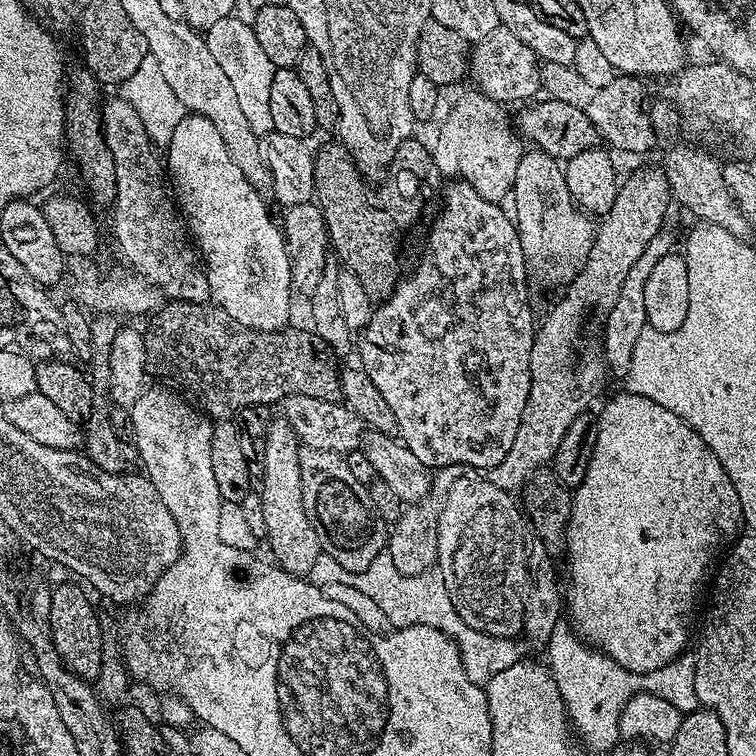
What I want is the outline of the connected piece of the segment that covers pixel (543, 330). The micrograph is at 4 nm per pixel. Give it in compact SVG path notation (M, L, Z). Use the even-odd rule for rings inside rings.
M659 167L640 168L619 185L613 206L599 221L584 268L567 282L564 297L553 306L544 325L535 329L530 350L530 398L526 398L526 410L522 410L510 454L490 472L499 488L519 489L529 474L543 469L558 450L570 422L589 407L588 399L599 390L606 368L597 345L595 348L584 333L588 315L595 308L603 309L614 302L622 278L642 258L642 250L646 250L650 238L662 230L668 204L668 178Z

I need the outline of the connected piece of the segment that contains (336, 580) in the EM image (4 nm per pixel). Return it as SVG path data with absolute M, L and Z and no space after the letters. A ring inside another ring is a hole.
M387 551L378 553L370 562L370 566L366 566L360 572L351 572L346 570L346 566L338 566L338 562L330 558L330 554L321 552L318 562L314 562L306 579L309 584L314 584L317 588L341 584L342 586L354 586L354 590L362 590L362 594L374 598L374 602L382 606L382 614L386 614L389 625L396 630L409 628L415 624L433 626L436 624L436 616L457 616L458 614L458 610L454 610L450 594L439 575L431 571L417 576L402 574L398 566L394 566Z

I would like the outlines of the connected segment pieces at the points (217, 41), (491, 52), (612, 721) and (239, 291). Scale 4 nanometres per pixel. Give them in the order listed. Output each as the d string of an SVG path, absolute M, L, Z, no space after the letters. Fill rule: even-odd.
M231 15L218 19L214 25L205 29L204 37L210 54L224 71L230 86L233 87L238 106L241 107L246 122L257 136L268 135L273 128L270 113L270 85L273 82L275 68L270 58L263 53L252 25L244 25L238 18Z
M503 26L496 28L486 38L475 41L470 52L468 61L468 72L477 89L491 100L497 100L499 104L511 106L519 105L521 102L528 102L541 91L540 65L534 50L517 38L509 28Z
M564 622L554 626L546 642L547 654L546 663L554 674L554 682L558 682L558 694L562 694L571 727L575 735L580 735L581 742L596 752L607 753L617 743L620 712L636 693L656 695L684 714L701 707L698 690L694 690L695 655L682 654L666 666L643 674L622 674L622 669L605 652L589 646Z
M184 114L172 127L172 136L166 145L166 172L170 177L170 192L178 201L179 211L186 221L187 231L202 257L208 273L211 303L218 304L234 322L242 322L250 330L278 330L289 323L294 289L290 278L288 255L284 246L281 225L272 221L268 208L258 189L234 166L222 134L214 130L214 122L195 114Z

